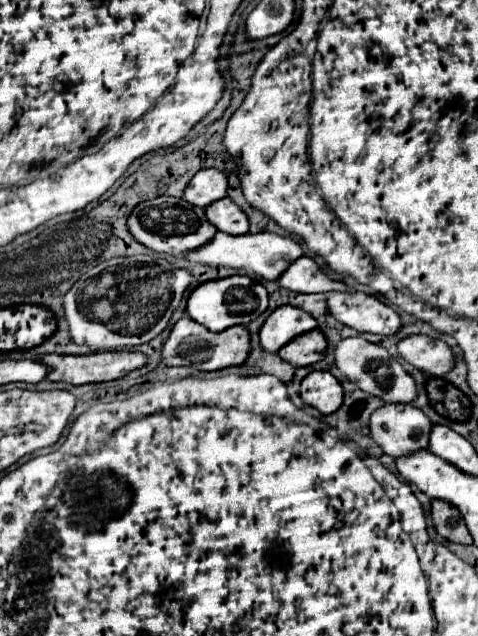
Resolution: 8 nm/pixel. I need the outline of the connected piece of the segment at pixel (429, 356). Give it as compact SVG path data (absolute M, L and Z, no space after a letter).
M409 336L399 342L399 354L433 378L443 378L455 366L453 350L431 336Z

